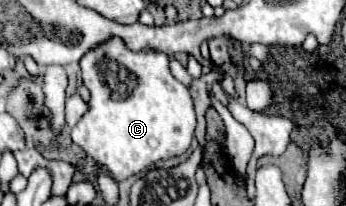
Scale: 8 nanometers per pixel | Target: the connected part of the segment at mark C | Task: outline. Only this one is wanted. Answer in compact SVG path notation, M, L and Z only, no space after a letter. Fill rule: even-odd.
M108 39L100 43L98 47L90 49L82 59L82 81L90 91L90 109L82 115L80 123L74 125L72 129L72 141L84 149L90 157L94 157L102 167L108 169L108 173L116 181L124 181L130 175L140 173L148 165L162 161L162 159L172 159L188 151L192 139L194 139L194 129L196 129L196 113L194 113L194 101L186 85L182 85L174 75L170 73L170 57L158 51L130 51L122 39ZM114 69L126 69L130 75L136 77L136 85L128 87L124 85L124 93L114 87L114 79L110 73Z

